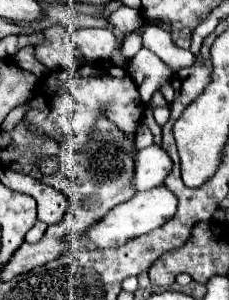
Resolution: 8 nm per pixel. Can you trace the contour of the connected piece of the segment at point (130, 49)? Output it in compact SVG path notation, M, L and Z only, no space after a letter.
M146 19L144 25L138 29L138 35L130 35L130 37L124 41L124 51L122 51L122 53L124 53L126 57L132 58L142 49L142 31L144 31L146 25L152 25L152 21Z

